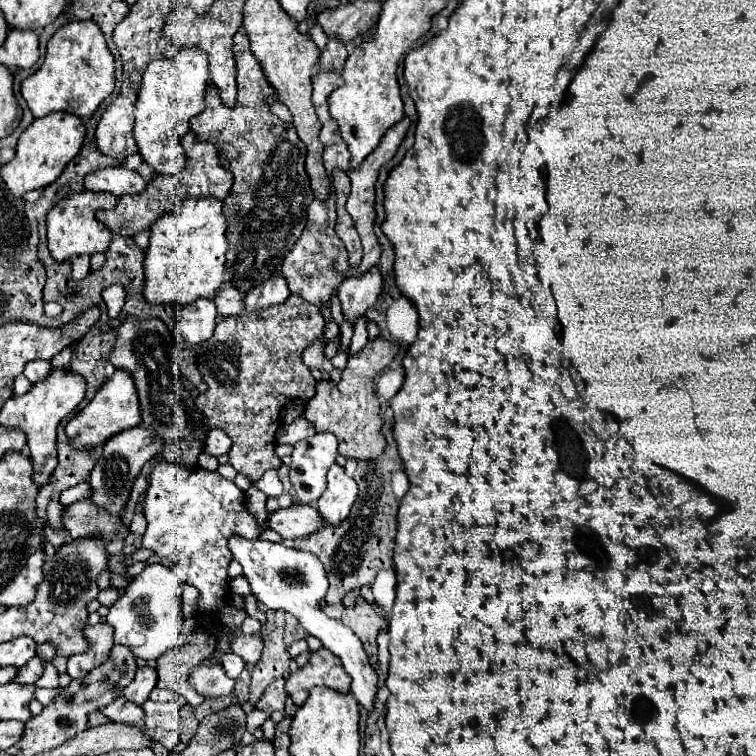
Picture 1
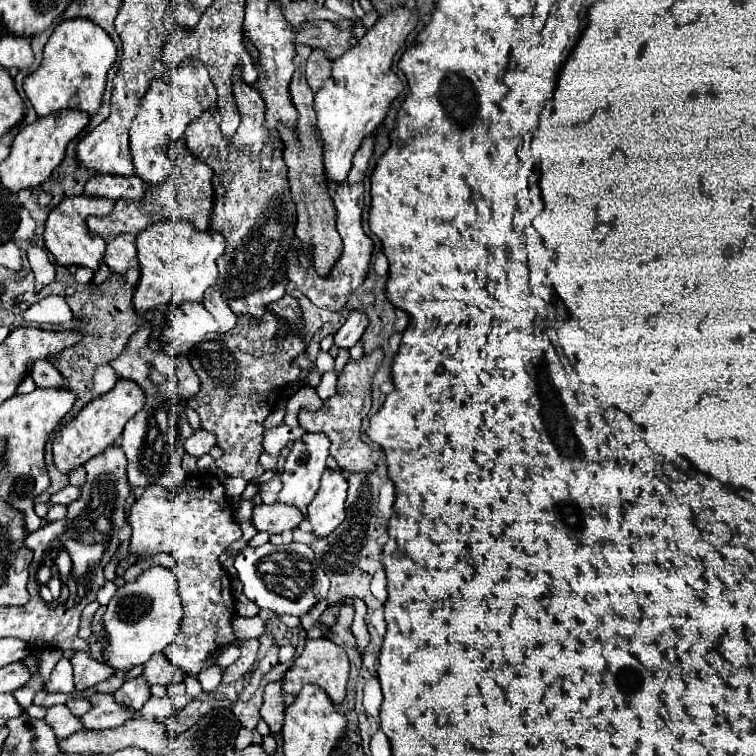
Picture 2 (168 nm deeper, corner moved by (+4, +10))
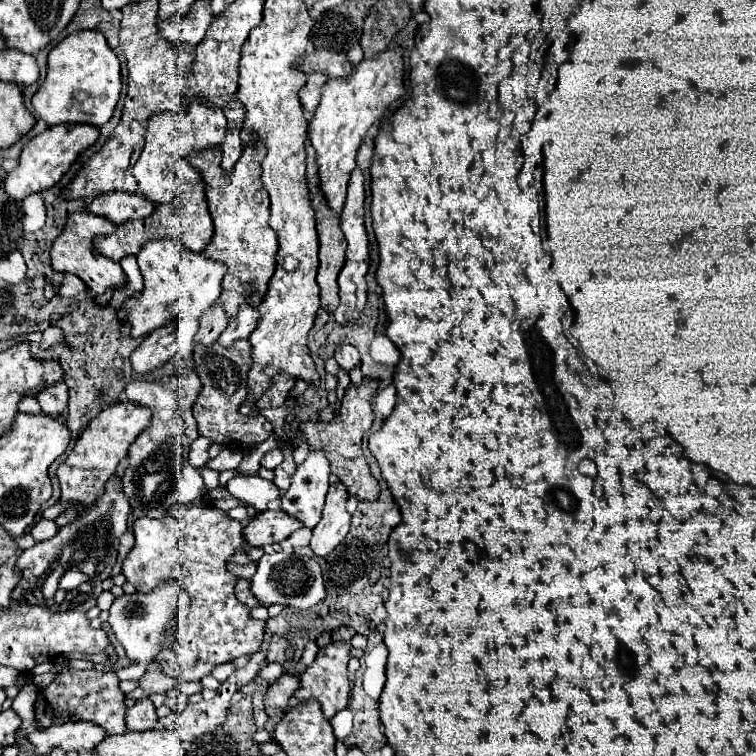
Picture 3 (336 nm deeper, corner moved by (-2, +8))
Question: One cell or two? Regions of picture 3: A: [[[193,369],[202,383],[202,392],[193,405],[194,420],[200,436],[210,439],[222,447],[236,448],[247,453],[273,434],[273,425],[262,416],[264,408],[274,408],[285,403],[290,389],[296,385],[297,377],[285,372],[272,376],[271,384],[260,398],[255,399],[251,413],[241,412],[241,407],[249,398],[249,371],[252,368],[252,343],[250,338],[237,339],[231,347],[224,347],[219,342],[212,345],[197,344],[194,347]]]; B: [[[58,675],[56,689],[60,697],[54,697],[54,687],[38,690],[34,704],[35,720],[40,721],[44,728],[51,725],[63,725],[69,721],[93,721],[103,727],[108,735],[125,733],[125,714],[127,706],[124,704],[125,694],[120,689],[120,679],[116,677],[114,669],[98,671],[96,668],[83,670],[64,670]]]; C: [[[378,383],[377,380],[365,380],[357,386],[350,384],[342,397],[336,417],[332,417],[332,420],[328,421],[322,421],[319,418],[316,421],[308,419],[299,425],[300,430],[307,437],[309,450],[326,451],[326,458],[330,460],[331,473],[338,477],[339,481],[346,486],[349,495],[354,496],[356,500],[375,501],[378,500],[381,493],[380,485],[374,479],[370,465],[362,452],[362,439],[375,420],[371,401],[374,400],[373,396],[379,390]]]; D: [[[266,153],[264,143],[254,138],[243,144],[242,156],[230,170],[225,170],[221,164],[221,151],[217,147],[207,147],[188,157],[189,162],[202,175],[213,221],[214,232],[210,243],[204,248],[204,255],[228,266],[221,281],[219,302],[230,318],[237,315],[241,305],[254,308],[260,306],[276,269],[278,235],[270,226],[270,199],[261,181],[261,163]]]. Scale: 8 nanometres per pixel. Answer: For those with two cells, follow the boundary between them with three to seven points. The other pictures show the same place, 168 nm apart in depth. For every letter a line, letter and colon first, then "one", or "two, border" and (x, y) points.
A: one
B: one
C: one
D: one

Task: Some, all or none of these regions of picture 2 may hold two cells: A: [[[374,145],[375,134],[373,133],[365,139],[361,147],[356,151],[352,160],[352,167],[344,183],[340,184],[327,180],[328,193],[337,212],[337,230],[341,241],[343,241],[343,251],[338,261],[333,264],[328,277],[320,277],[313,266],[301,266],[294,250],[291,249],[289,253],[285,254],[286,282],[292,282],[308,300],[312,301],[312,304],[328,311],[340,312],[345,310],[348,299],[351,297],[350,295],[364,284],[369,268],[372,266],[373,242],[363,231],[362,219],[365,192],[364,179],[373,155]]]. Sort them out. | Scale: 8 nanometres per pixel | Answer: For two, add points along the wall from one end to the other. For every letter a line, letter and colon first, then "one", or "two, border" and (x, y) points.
A: one

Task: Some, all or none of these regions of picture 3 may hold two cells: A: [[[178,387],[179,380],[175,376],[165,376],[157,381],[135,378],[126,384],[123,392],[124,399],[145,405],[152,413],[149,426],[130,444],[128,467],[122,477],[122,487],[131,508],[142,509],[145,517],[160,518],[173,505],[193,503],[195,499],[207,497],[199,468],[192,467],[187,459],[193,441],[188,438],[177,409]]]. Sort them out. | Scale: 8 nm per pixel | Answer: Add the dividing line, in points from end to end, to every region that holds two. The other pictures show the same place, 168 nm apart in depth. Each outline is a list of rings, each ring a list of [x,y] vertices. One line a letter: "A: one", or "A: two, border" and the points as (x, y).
A: one

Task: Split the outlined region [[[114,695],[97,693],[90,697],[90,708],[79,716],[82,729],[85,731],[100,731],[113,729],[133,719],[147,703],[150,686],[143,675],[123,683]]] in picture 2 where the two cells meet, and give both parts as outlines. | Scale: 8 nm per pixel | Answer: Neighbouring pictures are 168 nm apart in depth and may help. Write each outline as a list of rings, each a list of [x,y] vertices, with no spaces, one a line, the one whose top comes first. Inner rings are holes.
[[[139,675],[139,677],[137,676],[123,684],[113,695],[115,701],[119,702],[119,705],[132,710],[132,712],[139,713],[142,706],[151,697],[150,686],[144,680],[143,675]]]
[[[97,693],[89,699],[90,708],[79,716],[82,729],[85,731],[100,731],[113,729],[133,719],[136,713],[127,707],[119,705],[113,695]]]

